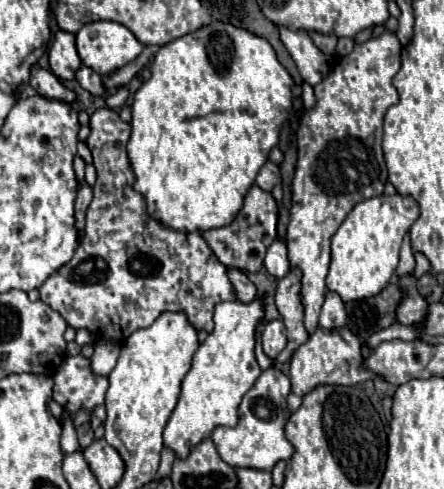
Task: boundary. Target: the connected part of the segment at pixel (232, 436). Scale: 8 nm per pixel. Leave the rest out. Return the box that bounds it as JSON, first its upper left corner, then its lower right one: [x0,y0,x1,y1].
[212,367,294,471]

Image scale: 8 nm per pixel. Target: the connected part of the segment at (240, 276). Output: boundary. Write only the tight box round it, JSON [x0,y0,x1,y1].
[228,269,256,303]

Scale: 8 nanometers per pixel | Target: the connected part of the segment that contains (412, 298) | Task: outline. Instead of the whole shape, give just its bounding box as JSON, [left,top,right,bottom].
[396,277,428,325]

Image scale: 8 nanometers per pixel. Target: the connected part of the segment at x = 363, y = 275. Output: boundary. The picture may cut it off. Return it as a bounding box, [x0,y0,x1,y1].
[326,193,418,303]

